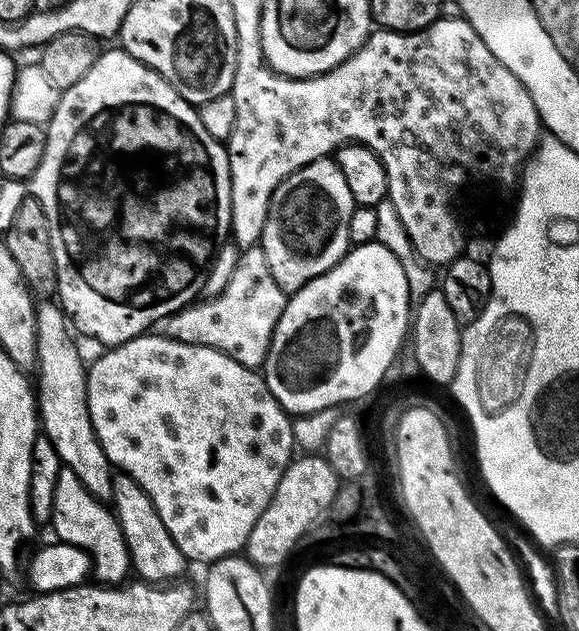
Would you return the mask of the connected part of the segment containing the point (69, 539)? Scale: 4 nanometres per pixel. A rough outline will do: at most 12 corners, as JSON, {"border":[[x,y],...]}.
{"border":[[61,468],[50,525],[88,554],[97,582],[129,576],[113,510]]}

